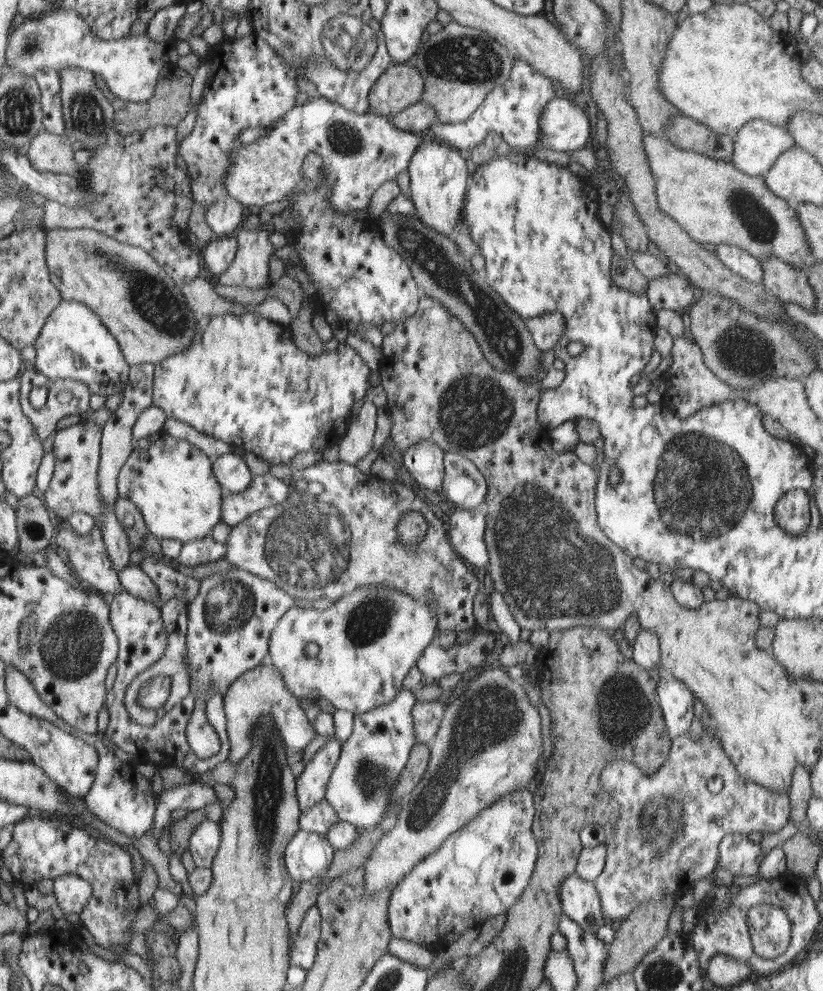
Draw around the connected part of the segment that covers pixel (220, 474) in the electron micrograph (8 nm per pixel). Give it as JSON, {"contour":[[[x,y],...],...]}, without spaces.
{"contour":[[[230,452],[212,460],[215,477],[225,493],[239,493],[250,486],[252,474],[241,455]]]}

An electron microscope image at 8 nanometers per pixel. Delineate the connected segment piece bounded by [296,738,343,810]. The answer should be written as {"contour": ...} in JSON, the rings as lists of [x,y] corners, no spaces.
{"contour":[[[334,738],[306,764],[296,784],[301,809],[308,810],[326,798],[330,775],[339,760],[342,746],[342,741]]]}

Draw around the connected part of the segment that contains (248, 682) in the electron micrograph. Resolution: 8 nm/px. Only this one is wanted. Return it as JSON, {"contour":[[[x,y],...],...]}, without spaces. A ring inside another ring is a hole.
{"contour":[[[266,661],[258,667],[251,668],[246,674],[230,684],[224,694],[225,712],[227,713],[228,740],[231,742],[231,752],[228,760],[232,764],[238,764],[244,760],[252,748],[252,732],[256,730],[256,722],[260,718],[272,718],[276,734],[280,736],[282,744],[291,750],[298,752],[304,750],[316,737],[316,730],[302,711],[299,699],[292,694],[284,684],[280,671]]]}

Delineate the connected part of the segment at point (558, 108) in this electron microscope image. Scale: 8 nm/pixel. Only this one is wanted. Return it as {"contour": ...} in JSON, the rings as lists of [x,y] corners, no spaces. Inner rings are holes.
{"contour":[[[567,95],[556,96],[543,108],[539,131],[540,147],[566,153],[586,144],[590,136],[590,119],[580,102]]]}

